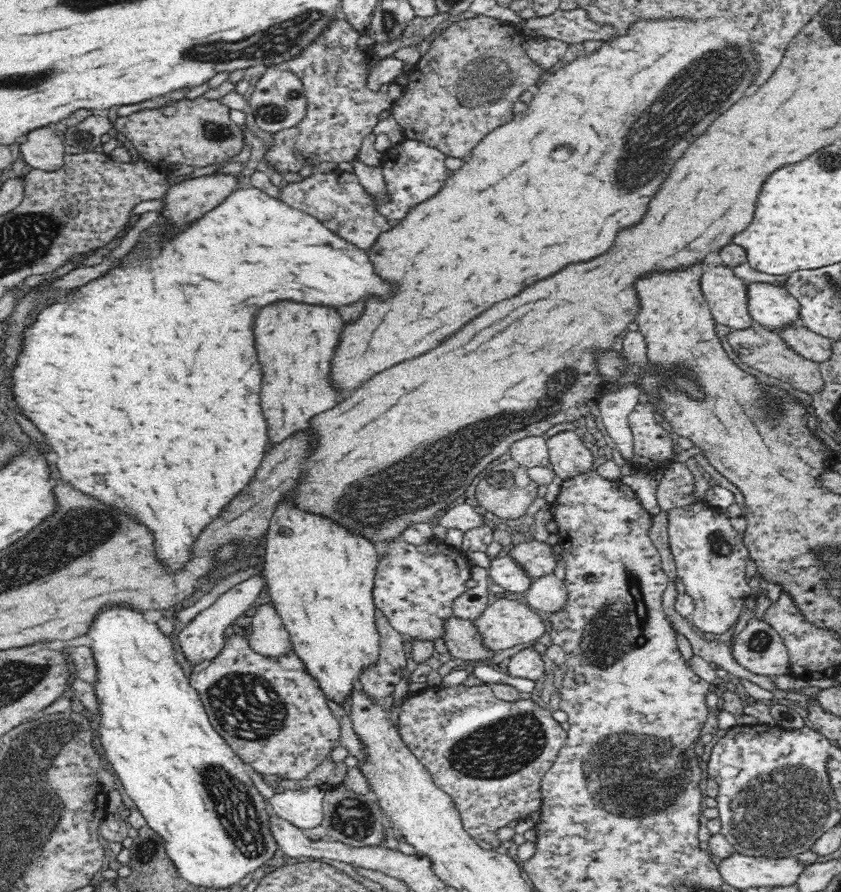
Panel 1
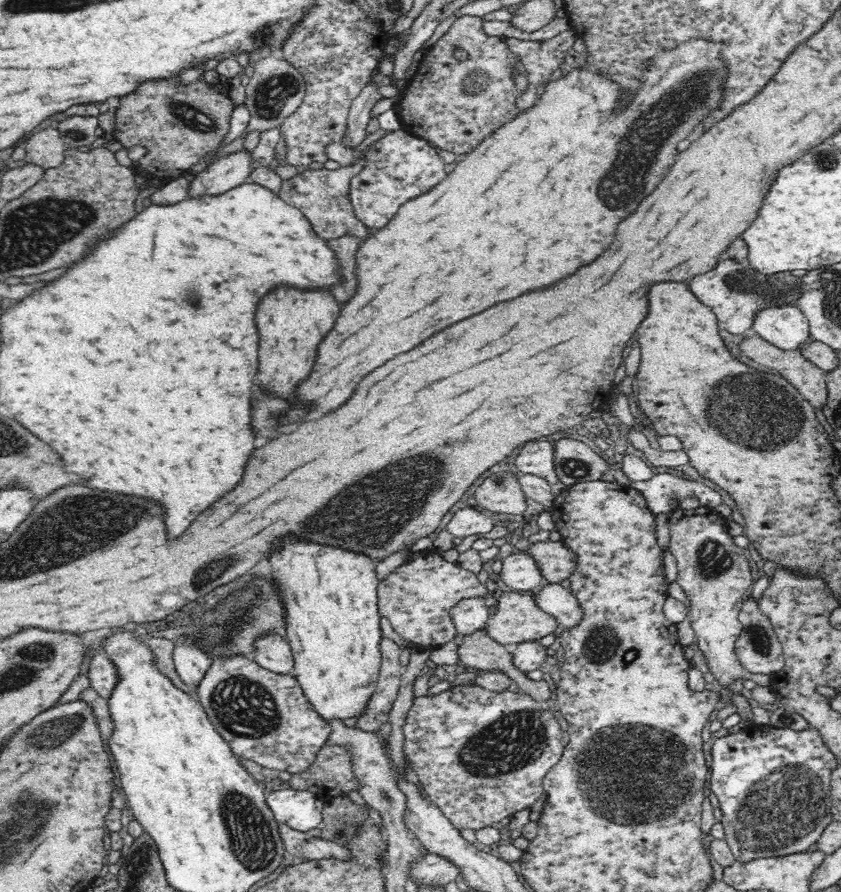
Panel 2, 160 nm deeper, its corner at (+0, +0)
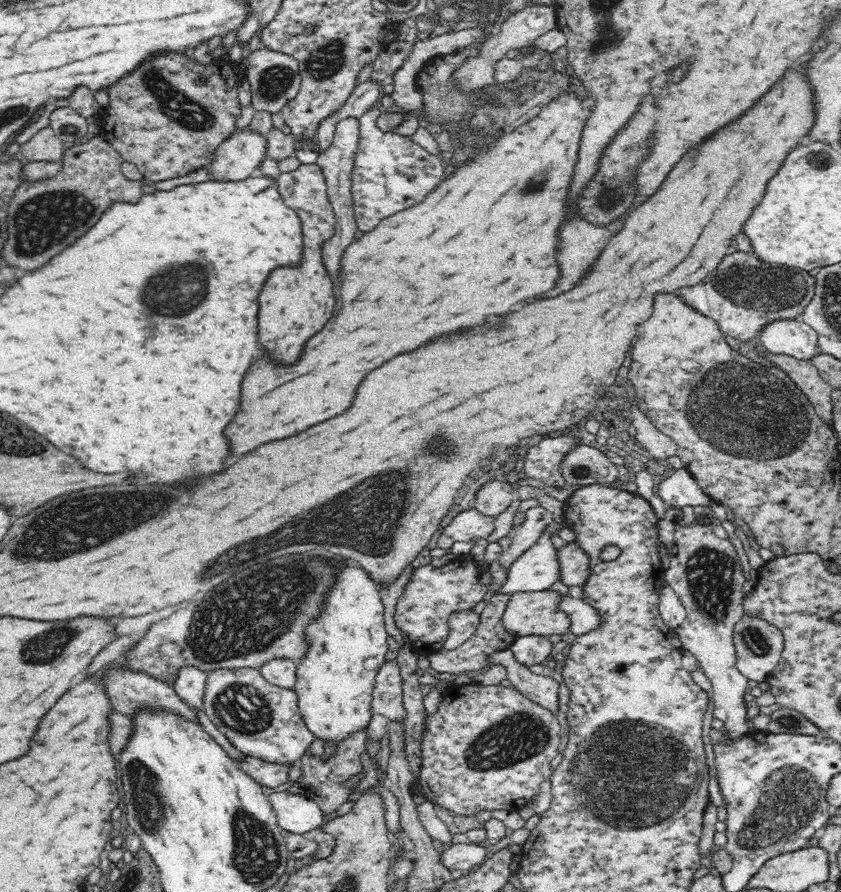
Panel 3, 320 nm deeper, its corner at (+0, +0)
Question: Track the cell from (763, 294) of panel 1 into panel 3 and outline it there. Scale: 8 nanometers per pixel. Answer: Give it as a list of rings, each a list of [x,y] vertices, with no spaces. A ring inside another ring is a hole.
[[[799,318],[768,322],[760,330],[762,346],[771,353],[810,360],[818,353],[817,333]]]

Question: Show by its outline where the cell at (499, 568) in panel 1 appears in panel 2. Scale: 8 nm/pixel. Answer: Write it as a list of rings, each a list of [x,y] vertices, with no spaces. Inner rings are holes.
[[[513,552],[502,559],[499,583],[518,593],[526,593],[540,584],[543,576],[535,560],[526,553]]]

